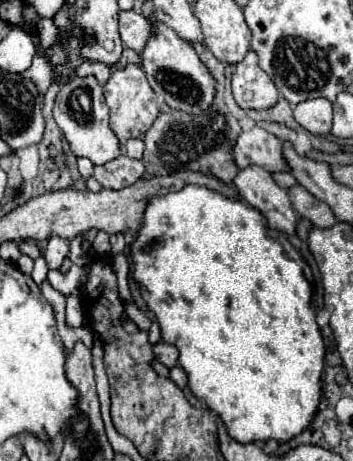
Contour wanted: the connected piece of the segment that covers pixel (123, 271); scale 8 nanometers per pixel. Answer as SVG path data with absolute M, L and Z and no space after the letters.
M124 254L113 256L112 267L117 275L117 285L119 297L123 299L123 303L131 303L131 291L129 288L130 267L127 263L127 257Z

